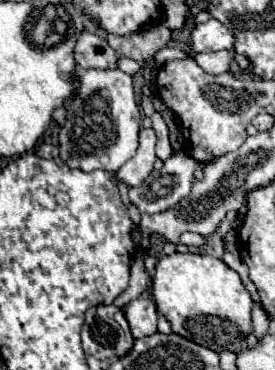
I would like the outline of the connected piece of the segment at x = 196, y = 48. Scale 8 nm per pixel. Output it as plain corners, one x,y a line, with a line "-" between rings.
211,19
203,25
195,25
189,37
187,55
195,57
199,53
211,53
211,51
221,51
221,49
231,49
231,47
233,47
231,33
223,25
219,25
219,21

